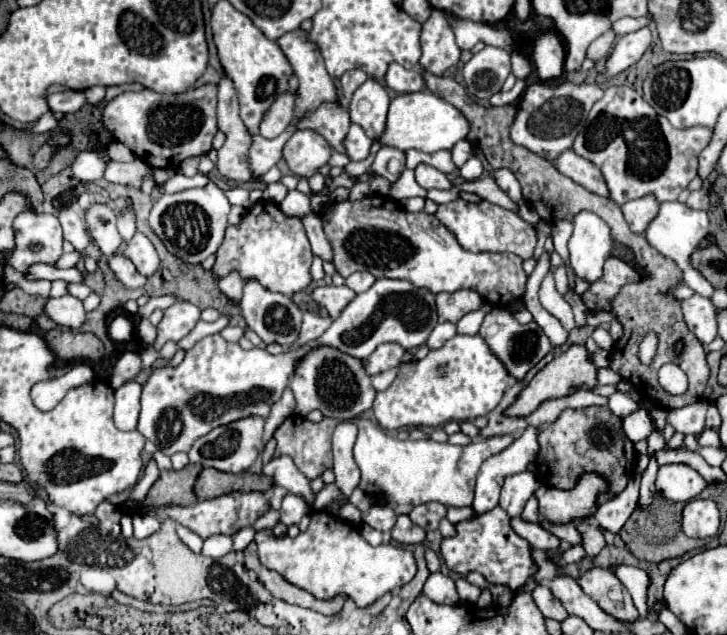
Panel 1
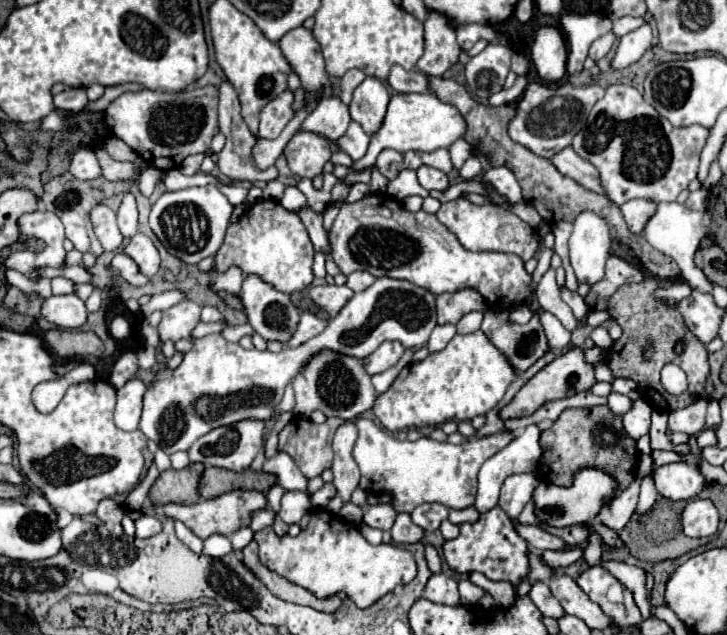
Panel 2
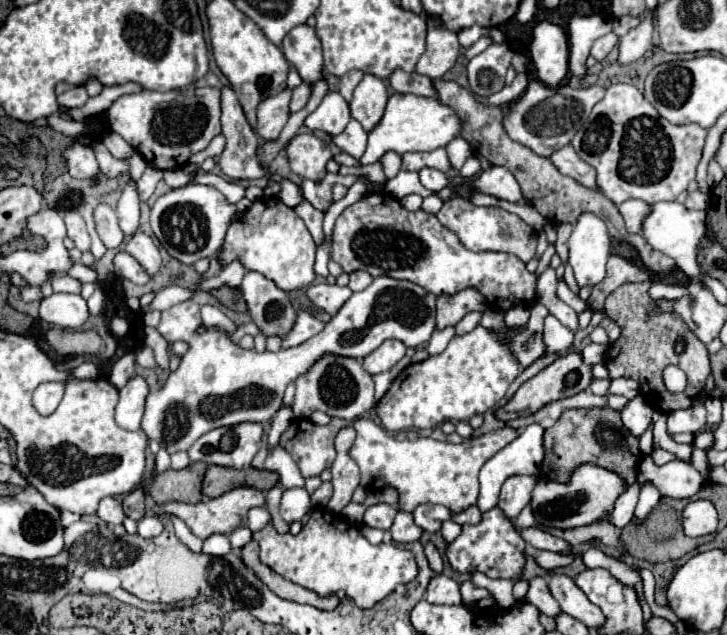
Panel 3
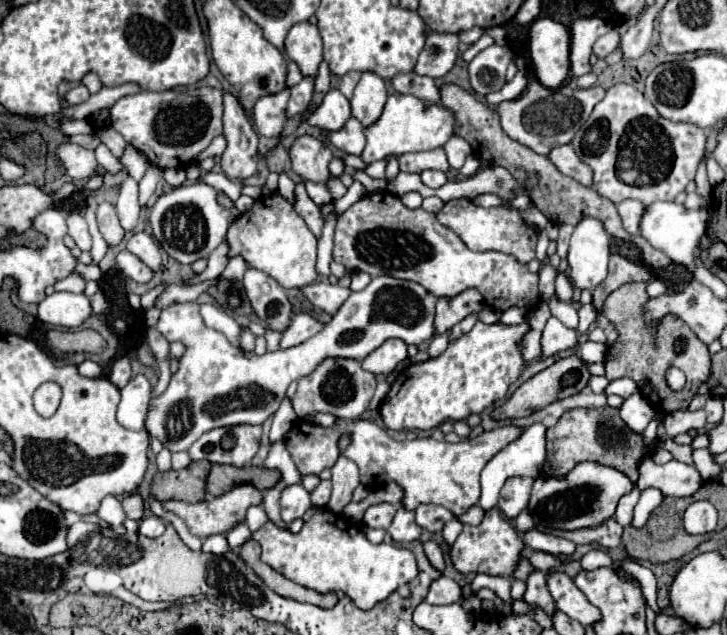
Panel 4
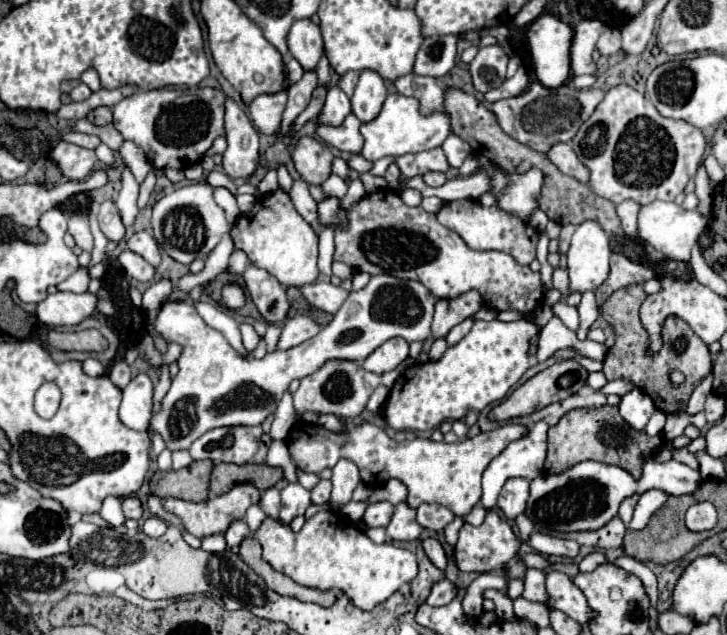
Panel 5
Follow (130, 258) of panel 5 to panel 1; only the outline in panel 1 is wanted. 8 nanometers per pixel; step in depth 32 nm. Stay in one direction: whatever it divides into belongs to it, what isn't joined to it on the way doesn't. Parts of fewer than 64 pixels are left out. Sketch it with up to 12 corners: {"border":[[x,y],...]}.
{"border":[[114,254],[108,266],[128,288],[142,288],[148,280],[136,272],[132,260]]}

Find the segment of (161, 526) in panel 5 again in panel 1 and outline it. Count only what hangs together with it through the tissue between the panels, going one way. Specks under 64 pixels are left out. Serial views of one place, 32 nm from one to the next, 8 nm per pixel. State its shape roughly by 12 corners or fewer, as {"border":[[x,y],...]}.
{"border":[[150,514],[134,518],[134,538],[148,538],[160,530]]}

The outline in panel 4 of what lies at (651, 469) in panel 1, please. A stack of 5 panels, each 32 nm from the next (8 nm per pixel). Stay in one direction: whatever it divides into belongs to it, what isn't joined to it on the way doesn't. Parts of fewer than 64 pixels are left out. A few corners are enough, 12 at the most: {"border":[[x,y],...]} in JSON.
{"border":[[656,488],[640,494],[630,526],[642,528],[662,502]]}

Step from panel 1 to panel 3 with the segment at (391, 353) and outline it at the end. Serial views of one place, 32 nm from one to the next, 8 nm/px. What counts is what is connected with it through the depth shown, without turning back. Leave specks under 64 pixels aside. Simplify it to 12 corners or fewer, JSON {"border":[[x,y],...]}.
{"border":[[386,340],[362,362],[370,374],[388,372],[406,354],[400,340]]}

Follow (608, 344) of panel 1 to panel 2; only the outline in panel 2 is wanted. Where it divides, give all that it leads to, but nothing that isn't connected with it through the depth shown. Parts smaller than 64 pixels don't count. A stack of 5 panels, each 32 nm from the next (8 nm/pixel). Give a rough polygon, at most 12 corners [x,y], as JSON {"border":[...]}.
{"border":[[594,328],[590,338],[604,350],[612,346],[606,328]]}

